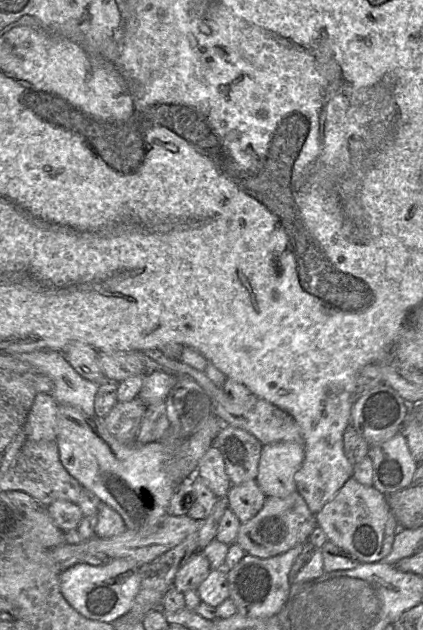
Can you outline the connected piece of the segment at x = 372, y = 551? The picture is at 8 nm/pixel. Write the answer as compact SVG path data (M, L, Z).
M353 477L344 483L335 496L315 516L317 526L324 531L327 540L353 555L361 563L379 562L386 557L391 552L394 537L400 529L399 523L387 504L386 495L373 486L359 483Z

